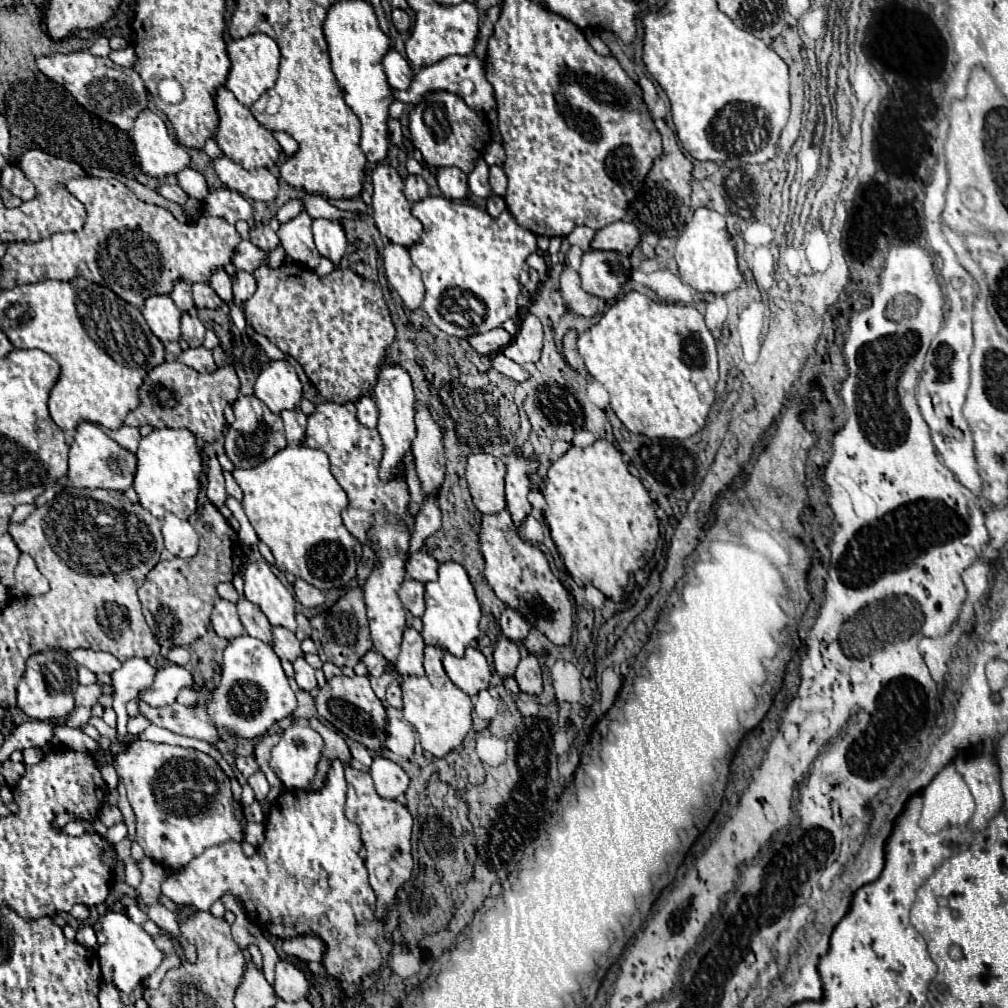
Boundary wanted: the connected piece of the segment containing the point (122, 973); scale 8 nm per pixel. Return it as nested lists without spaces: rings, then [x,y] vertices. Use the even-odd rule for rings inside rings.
[[[107,912],[103,916],[101,926],[103,926],[103,934],[107,936],[107,942],[99,946],[99,964],[103,978],[111,978],[121,992],[129,994],[137,984],[141,984],[159,968],[165,954],[155,946],[153,938],[143,930],[143,926],[135,924],[123,912]]]

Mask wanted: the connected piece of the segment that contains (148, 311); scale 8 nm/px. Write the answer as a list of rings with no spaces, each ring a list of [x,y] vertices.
[[[151,296],[143,310],[141,310],[143,318],[147,320],[151,332],[161,340],[179,340],[181,338],[181,330],[179,330],[179,320],[181,320],[181,312],[177,310],[175,302],[169,296]]]

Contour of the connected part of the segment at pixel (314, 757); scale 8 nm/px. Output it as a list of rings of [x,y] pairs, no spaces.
[[[293,724],[273,748],[269,766],[289,790],[305,790],[315,778],[321,752],[323,738],[309,726]]]

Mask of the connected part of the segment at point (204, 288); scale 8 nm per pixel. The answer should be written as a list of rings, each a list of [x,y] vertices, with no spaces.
[[[193,284],[191,290],[193,290],[193,300],[197,308],[211,308],[211,310],[221,308],[223,300],[215,294],[215,290],[209,284]]]

